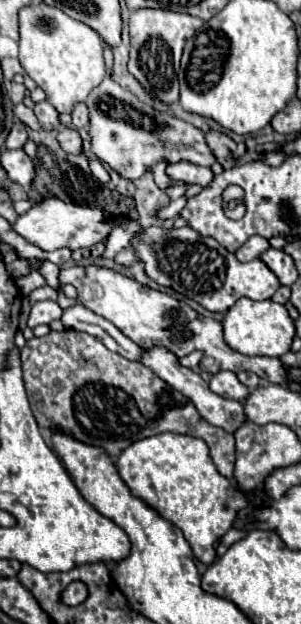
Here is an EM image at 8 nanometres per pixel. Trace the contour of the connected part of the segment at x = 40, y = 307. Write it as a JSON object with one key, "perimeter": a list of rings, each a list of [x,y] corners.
{"perimeter":[[[35,301],[31,305],[31,313],[27,319],[27,325],[33,329],[41,323],[51,323],[53,319],[61,319],[61,307],[55,301]]]}

